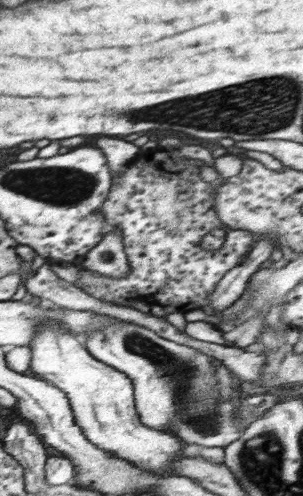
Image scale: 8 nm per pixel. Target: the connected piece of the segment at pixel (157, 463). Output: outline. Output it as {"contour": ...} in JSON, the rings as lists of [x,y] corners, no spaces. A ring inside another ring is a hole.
{"contour":[[[48,319],[42,323],[29,347],[33,352],[32,372],[66,392],[72,403],[76,424],[82,427],[84,435],[93,444],[152,474],[158,474],[156,470],[162,468],[162,464],[172,456],[174,459],[181,456],[180,448],[184,443],[180,438],[168,432],[149,429],[141,423],[133,400],[131,378],[92,356],[83,339],[62,327],[60,321]]]}

